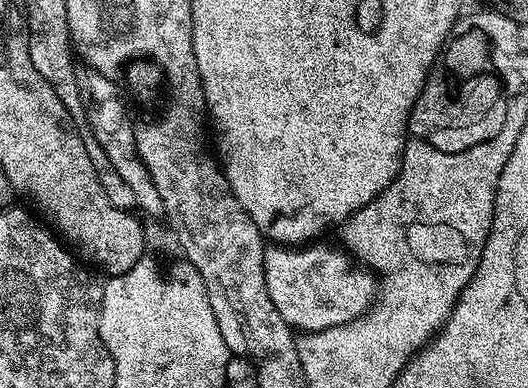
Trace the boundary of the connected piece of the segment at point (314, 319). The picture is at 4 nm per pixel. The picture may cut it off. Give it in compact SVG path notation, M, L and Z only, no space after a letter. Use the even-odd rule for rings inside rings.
M309 242L303 246L268 246L264 250L264 273L270 302L282 314L293 330L321 332L334 326L354 322L367 312L376 299L378 280L369 269L357 262L343 247L331 248L324 242Z

